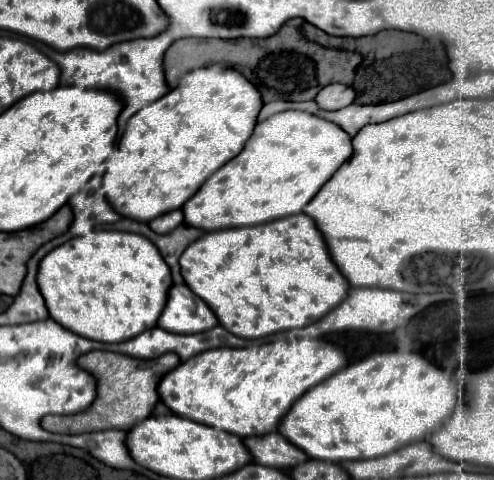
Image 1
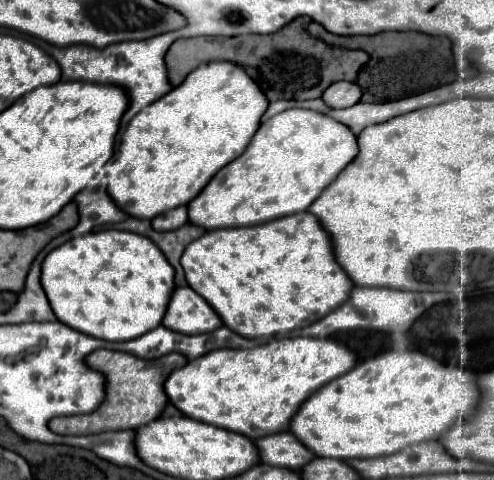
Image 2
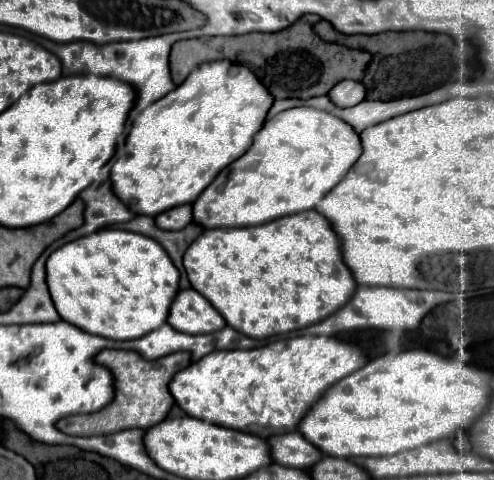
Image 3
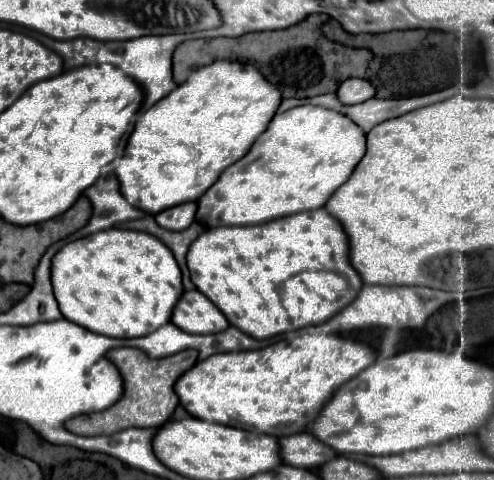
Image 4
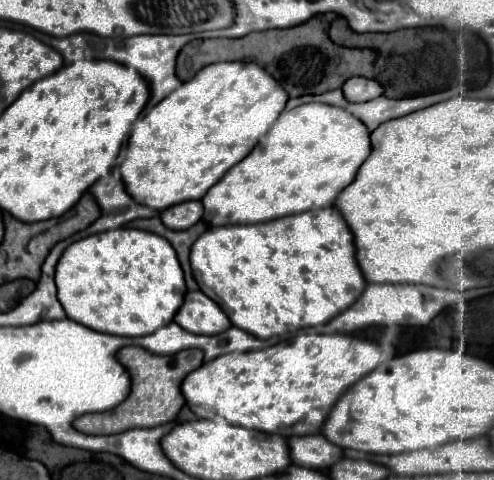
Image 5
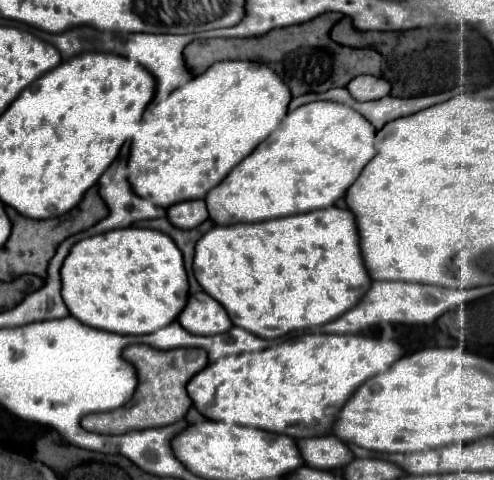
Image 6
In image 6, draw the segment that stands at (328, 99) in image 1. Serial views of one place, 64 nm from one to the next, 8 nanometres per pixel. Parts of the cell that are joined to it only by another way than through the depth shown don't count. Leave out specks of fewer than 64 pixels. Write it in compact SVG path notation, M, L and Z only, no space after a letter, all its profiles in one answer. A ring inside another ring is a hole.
M366 74L366 76L356 76L346 88L356 100L366 102L366 100L380 100L388 96L392 90L392 84L380 76Z

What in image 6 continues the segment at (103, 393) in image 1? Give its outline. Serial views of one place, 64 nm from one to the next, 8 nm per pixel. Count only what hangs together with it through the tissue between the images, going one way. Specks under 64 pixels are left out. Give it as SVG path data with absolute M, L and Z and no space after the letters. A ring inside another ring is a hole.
M132 344L122 352L122 356L128 362L132 362L138 372L138 390L134 398L118 410L84 416L82 428L98 434L126 434L130 430L158 428L184 420L186 412L192 406L192 400L186 392L186 384L192 376L196 376L200 370L204 370L210 364L206 350L200 348L156 350L148 344Z

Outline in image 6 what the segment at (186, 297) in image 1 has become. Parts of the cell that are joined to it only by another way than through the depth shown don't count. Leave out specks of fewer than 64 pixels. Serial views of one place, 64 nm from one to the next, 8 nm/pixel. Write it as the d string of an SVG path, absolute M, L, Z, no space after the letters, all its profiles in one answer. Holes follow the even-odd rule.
M206 292L192 294L188 298L188 304L184 312L178 316L178 322L192 334L202 334L202 336L212 336L212 334L222 334L232 328L232 322L224 310L224 306Z

